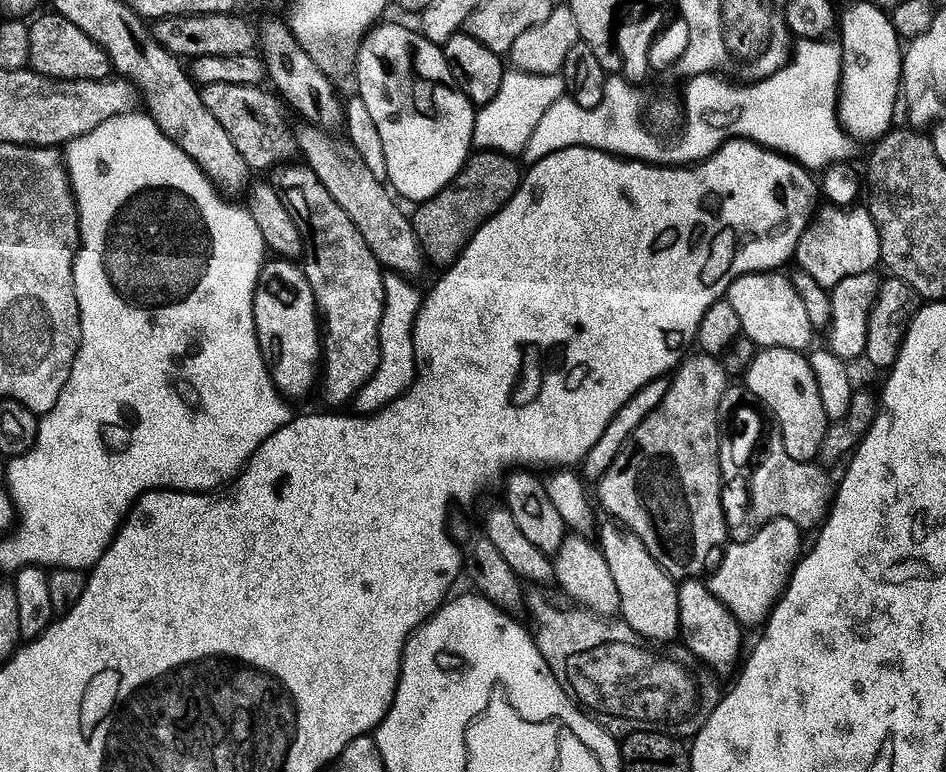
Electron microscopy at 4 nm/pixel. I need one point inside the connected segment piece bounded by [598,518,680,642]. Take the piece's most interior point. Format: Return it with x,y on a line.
648,600

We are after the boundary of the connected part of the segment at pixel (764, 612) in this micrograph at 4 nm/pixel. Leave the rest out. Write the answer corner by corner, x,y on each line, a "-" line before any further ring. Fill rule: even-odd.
779,516
763,521
759,527
749,540
729,543
723,549
724,557
721,558
716,573
706,580
709,590
723,602
726,610
741,626
760,626
767,621
790,579
790,570
796,567
802,556
802,530
797,524
790,522
790,518

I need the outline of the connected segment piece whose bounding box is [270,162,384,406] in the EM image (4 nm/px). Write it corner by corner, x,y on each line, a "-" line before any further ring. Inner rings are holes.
289,162
277,167
270,180
278,189
304,241
302,267
314,294
320,326
322,367
318,372
318,392
320,388
321,398
328,403
325,405
347,405
379,366
384,272
370,246
366,246
366,238
358,234
346,210
330,198
326,186
318,182
307,164

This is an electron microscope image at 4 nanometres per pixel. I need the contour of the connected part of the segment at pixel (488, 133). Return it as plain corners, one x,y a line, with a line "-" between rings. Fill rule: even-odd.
505,71
502,86
498,86
498,94
494,94
490,102
479,105
472,127
473,145
480,150
523,153
530,134
534,134
534,126
538,126
542,119
542,114
546,114
546,109
554,106
554,102
558,102
565,92
563,75

